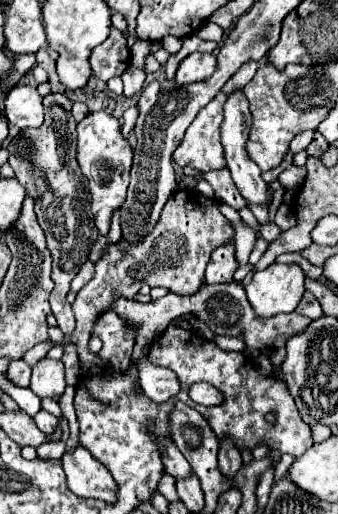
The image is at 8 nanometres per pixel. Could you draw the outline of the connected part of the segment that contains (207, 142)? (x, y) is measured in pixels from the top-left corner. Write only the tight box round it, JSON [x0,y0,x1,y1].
[173,92,226,172]

